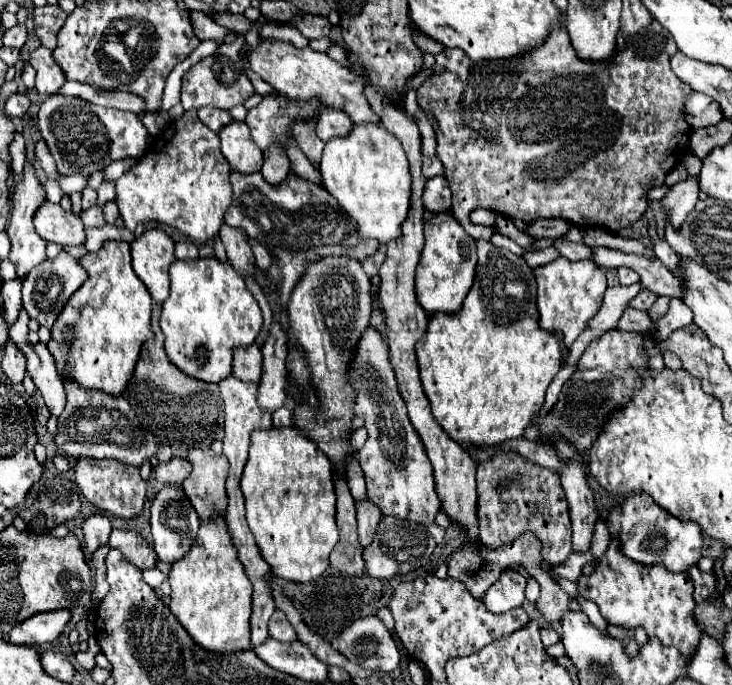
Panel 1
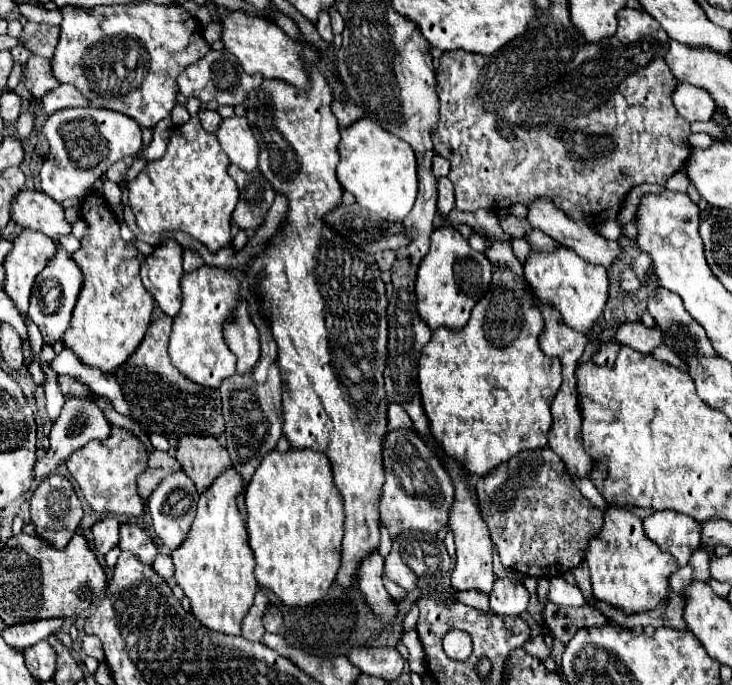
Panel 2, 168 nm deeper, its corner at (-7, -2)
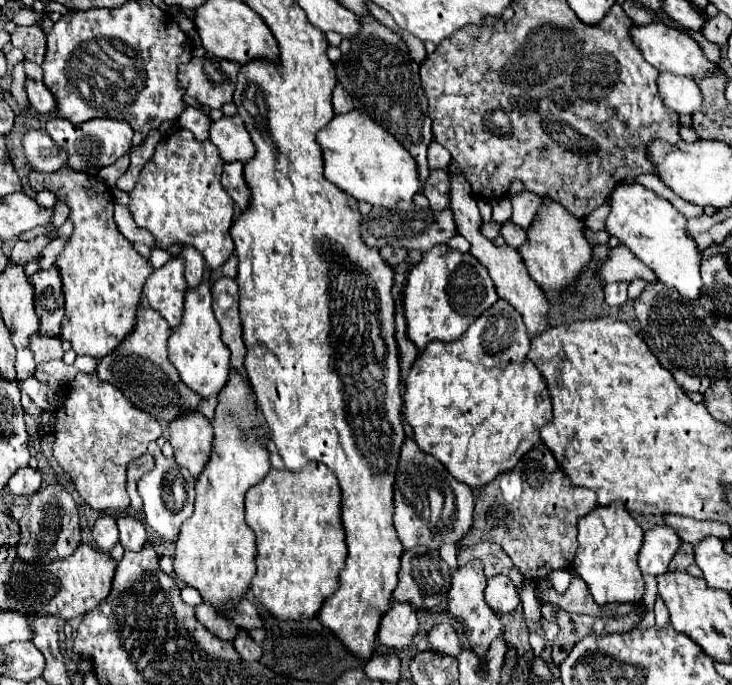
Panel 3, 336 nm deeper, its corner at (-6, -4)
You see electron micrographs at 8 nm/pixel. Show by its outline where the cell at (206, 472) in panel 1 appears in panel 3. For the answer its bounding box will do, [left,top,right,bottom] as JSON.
[169,411,213,477]

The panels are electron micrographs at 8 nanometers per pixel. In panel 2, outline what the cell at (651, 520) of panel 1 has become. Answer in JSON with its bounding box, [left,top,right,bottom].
[644,511,702,567]

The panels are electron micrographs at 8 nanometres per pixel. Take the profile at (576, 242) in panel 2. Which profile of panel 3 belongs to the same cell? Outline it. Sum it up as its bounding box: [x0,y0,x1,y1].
[509,191,541,229]

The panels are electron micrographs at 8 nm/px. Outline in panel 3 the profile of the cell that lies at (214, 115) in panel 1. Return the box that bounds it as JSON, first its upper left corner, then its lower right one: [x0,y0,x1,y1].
[179,107,211,141]

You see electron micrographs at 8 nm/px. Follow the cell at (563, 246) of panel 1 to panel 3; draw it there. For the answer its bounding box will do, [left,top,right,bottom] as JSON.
[501,221,527,249]

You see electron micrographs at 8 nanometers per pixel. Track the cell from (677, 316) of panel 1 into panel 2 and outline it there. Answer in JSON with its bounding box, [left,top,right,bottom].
[616,323,664,353]

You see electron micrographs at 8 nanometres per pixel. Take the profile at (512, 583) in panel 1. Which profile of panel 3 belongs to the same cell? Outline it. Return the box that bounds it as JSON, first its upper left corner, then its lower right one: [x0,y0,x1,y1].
[485,575,519,613]

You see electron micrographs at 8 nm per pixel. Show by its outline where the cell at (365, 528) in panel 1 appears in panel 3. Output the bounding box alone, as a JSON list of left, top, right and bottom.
[377,601,419,651]

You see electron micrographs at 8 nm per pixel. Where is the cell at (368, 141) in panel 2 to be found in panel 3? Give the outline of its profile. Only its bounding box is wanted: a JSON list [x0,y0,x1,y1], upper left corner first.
[317,109,419,207]

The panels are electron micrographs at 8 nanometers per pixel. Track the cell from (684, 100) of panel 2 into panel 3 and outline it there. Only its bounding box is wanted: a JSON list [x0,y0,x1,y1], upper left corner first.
[657,73,701,115]

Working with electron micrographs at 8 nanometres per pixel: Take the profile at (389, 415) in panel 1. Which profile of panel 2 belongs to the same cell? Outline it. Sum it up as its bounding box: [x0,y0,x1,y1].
[378,427,454,537]

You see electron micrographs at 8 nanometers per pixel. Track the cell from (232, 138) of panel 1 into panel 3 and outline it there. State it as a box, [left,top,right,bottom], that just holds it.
[209,115,255,163]

